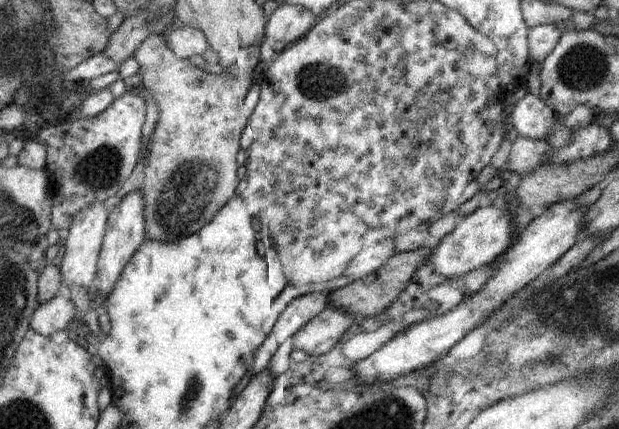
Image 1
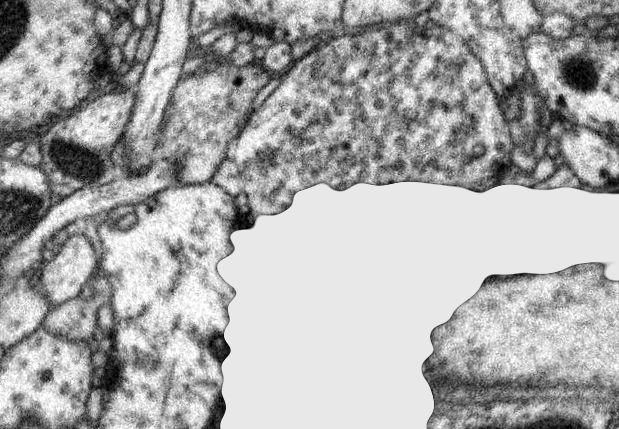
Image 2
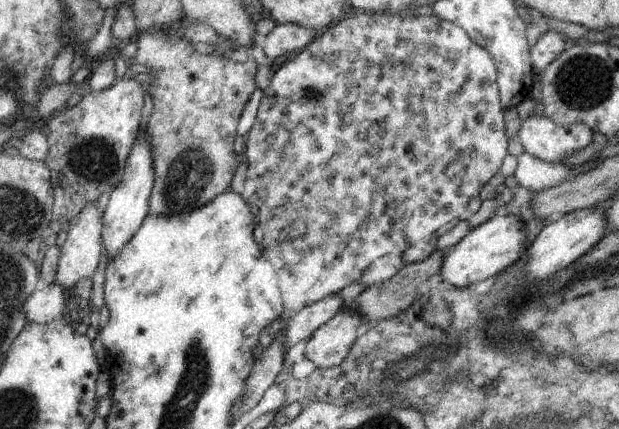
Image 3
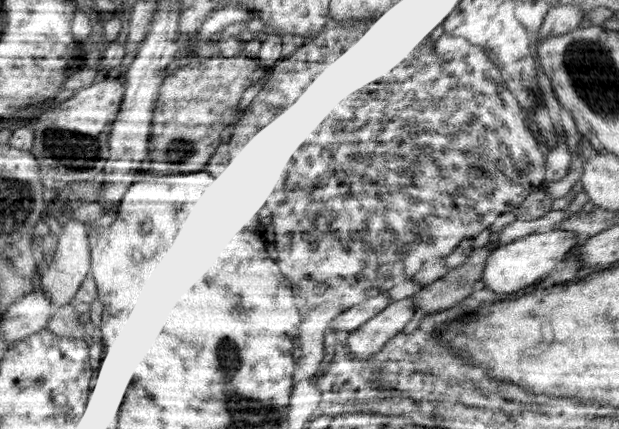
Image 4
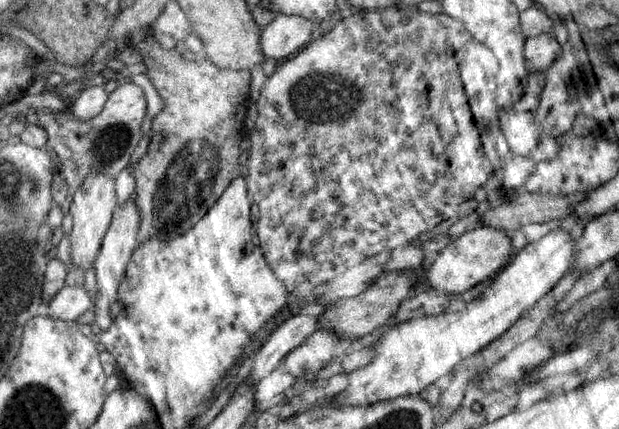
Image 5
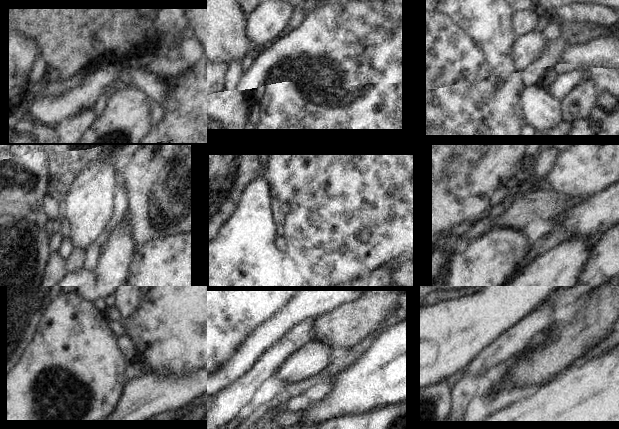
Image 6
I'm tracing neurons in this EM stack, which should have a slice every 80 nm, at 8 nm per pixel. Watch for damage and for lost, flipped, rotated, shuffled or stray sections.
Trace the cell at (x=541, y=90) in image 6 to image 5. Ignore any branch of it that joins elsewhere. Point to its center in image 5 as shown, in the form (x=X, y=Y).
(x=522, y=132)

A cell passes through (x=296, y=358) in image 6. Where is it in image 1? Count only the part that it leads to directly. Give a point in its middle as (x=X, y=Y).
(x=317, y=337)

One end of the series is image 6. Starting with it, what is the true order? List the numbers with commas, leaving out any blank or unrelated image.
6, 5, 1, 3, 4, 2

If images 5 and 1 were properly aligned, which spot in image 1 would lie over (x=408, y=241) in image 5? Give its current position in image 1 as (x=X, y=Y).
(x=407, y=224)

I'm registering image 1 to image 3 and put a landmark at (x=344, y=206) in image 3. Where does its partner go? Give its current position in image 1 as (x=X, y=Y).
(x=344, y=191)

